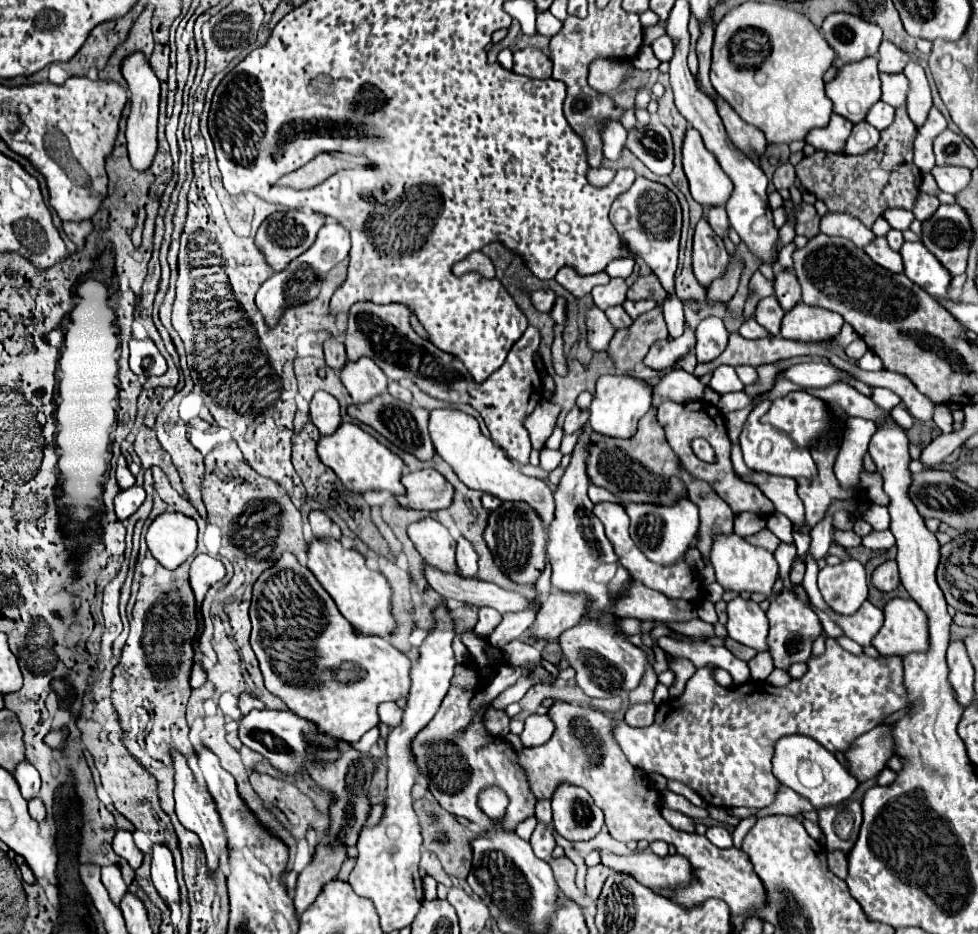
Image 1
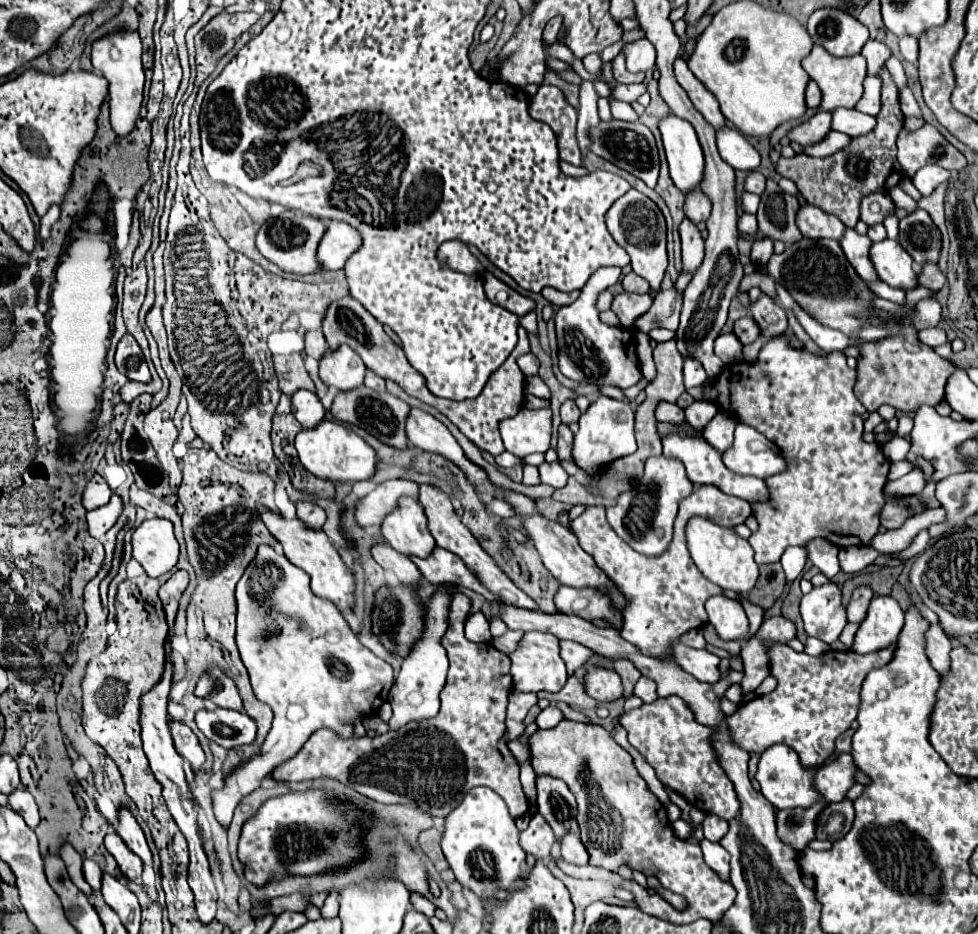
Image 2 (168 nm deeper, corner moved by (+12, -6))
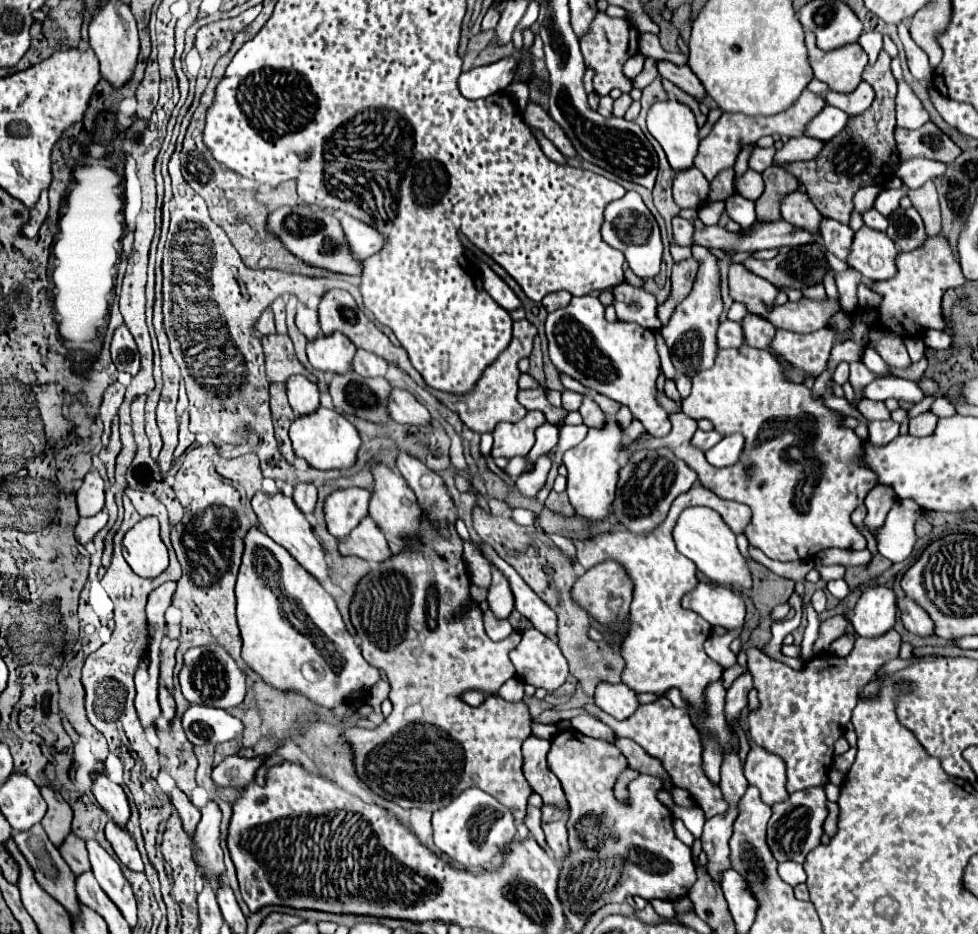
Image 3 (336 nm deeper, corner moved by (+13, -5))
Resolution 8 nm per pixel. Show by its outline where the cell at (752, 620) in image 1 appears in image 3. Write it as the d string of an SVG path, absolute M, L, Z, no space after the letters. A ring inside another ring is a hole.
M701 581L691 593L683 597L683 605L699 613L705 621L727 631L735 631L743 625L745 603L729 587Z

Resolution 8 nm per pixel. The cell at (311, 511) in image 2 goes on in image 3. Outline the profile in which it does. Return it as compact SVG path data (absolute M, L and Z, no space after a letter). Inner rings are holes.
M301 483L295 487L295 493L293 493L293 501L295 505L305 513L313 513L315 509L315 503L317 503L317 487L311 485L311 483Z

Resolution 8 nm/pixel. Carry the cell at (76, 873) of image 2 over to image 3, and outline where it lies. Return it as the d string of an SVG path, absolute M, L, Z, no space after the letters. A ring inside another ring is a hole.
M41 787L41 795L47 803L47 813L45 813L41 825L43 825L45 833L49 835L51 843L55 847L59 847L71 833L73 811L69 809L69 803L57 791L53 791L49 787Z

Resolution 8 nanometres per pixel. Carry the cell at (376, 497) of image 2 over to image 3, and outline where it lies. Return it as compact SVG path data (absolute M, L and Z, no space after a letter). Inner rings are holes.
M361 487L333 491L325 501L325 519L331 535L345 539L361 523L361 519L367 517L371 495L371 489Z

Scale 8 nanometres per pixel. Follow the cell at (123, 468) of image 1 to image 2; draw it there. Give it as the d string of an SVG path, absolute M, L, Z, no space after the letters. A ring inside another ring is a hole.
M98 474L92 476L92 480L88 480L86 490L82 494L82 504L86 510L96 510L100 506L104 506L112 496L112 490L108 488L106 480Z

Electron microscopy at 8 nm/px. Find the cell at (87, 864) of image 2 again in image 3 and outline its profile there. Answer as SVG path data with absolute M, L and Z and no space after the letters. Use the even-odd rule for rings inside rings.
M73 833L65 839L65 845L61 845L59 851L61 851L63 859L67 861L67 865L71 867L71 871L75 875L81 875L81 873L91 871L91 863L89 863L85 841L81 841L79 837L75 837Z

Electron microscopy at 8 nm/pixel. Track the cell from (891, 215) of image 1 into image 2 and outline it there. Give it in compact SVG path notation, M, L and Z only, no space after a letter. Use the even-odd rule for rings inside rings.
M888 192L882 194L868 194L860 202L860 220L866 222L868 226L884 222L884 216L892 210L892 198Z

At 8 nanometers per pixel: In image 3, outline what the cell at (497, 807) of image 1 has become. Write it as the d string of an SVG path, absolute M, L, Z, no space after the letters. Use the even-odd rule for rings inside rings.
M471 787L453 799L445 809L433 813L435 845L453 861L459 861L467 871L479 865L495 865L495 857L503 857L503 849L515 839L515 823L511 811L489 793Z

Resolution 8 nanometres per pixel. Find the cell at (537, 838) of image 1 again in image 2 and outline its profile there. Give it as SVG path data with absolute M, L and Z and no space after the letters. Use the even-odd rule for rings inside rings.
M536 814L530 820L530 826L524 832L520 832L520 846L524 848L524 852L540 860L548 860L554 842L556 842L554 832L550 830L550 824L546 824L542 814Z

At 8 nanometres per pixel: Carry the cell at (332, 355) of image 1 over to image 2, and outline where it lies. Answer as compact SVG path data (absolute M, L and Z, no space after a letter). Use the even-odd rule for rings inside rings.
M308 330L304 334L304 340L306 340L306 354L316 360L320 360L328 352L328 344L324 340L322 330Z

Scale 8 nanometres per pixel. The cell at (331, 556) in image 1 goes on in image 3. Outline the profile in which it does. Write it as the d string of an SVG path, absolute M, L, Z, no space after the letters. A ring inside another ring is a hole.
M257 493L255 497L253 497L253 511L255 511L255 515L259 517L259 523L261 523L261 527L265 529L265 533L275 541L275 543L279 543L281 547L285 547L289 553L291 553L291 557L295 559L295 561L299 561L301 563L301 567L307 571L307 573L311 573L317 581L325 581L325 577L327 577L327 573L329 573L329 565L327 565L327 553L325 553L325 549L323 549L323 545L321 545L321 539L317 537L317 533L313 531L313 527L309 525L309 521L305 519L305 515L297 509L297 505L289 499L289 497L285 497L283 493L277 493L277 495L265 495L265 493Z

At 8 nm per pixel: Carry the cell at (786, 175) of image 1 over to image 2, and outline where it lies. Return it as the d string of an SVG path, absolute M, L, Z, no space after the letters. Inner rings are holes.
M754 170L754 172L748 174L748 178L744 182L744 190L746 192L754 192L754 194L762 194L764 192L764 184L766 184L766 178L758 170Z

